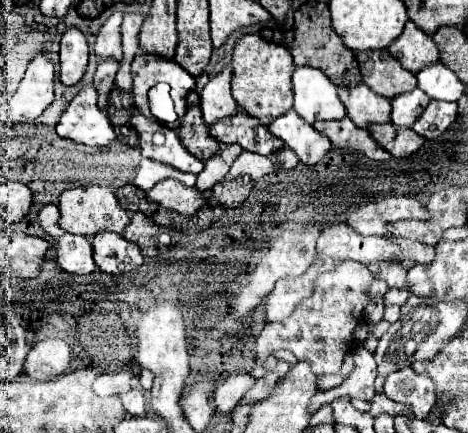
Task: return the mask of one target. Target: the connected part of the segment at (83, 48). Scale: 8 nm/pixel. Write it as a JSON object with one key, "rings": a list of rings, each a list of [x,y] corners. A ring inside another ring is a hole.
{"rings":[[[77,28],[67,30],[61,40],[59,56],[61,56],[61,76],[59,76],[61,84],[65,86],[77,84],[87,70],[87,58],[89,58],[85,34],[79,32]]]}

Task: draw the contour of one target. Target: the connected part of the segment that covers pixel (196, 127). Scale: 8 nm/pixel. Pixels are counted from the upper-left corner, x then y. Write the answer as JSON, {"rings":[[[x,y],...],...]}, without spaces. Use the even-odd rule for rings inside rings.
{"rings":[[[191,92],[187,96],[187,114],[181,120],[179,138],[185,144],[185,148],[199,160],[209,160],[219,150],[219,144],[215,144],[215,140],[211,140],[209,128],[203,124],[197,92]]]}

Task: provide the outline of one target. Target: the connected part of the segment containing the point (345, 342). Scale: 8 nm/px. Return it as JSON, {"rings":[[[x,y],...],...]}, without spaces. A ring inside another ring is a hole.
{"rings":[[[343,262],[343,264],[337,264],[335,268],[331,268],[329,272],[321,274],[315,282],[315,292],[311,298],[305,298],[295,310],[291,316],[287,316],[285,320],[281,322],[267,322],[265,328],[261,330],[261,336],[257,340],[257,346],[263,348],[263,354],[271,356],[275,354],[277,350],[291,350],[297,360],[303,360],[303,362],[309,362],[311,364],[311,370],[313,374],[337,374],[341,364],[343,364],[343,358],[349,350],[355,348],[355,328],[359,324],[365,322],[365,306],[369,304],[369,286],[373,282],[373,276],[371,272],[359,264],[359,262]]]}

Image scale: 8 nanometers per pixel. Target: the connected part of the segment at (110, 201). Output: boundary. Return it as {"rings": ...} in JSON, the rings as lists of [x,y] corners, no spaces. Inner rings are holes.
{"rings":[[[77,186],[65,190],[59,198],[59,212],[61,212],[61,228],[79,234],[79,236],[95,236],[99,232],[123,232],[125,226],[131,222],[129,214],[119,206],[115,194],[105,186]]]}

